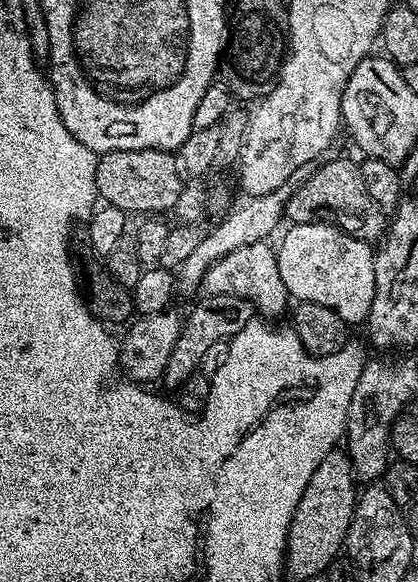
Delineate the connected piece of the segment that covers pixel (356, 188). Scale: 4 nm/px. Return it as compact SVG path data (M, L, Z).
M337 157L314 168L311 179L303 183L287 203L285 217L294 225L332 223L347 235L370 243L380 242L387 228L386 214L373 202L371 195L367 195L360 164L345 157Z

